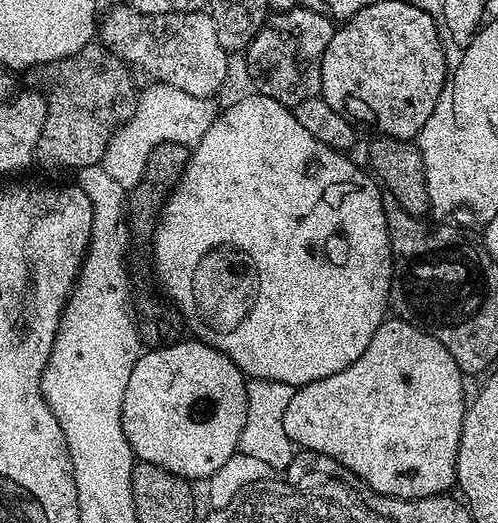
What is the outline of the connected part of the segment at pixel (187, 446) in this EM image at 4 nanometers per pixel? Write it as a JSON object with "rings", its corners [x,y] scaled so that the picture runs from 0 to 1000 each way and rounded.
{"rings":[[[394,644],[365,646],[363,654],[347,656],[339,663],[309,663],[293,669],[271,690],[271,706],[263,706],[263,728],[255,728],[255,751],[247,751],[243,811],[269,872],[285,885],[319,889],[319,897],[335,897],[335,904],[351,904],[382,920],[418,918],[420,910],[454,887],[460,874],[478,864],[476,853],[480,851],[480,836],[488,828],[488,805],[496,805],[494,730],[494,719],[486,717],[484,707],[472,698],[472,690],[464,690],[464,683],[456,683],[440,667],[404,654]]]}

